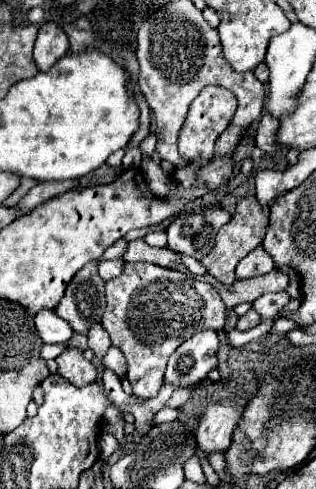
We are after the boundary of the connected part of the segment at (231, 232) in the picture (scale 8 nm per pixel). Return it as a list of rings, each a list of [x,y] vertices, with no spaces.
[[[245,197],[237,203],[235,207],[235,215],[231,217],[233,221],[229,221],[219,233],[217,233],[217,241],[213,245],[213,249],[199,261],[205,271],[215,277],[217,281],[231,285],[235,281],[235,267],[237,263],[247,257],[255,247],[259,247],[259,241],[263,241],[265,237],[265,229],[267,229],[267,217],[263,217],[263,211],[257,203],[255,197]]]

